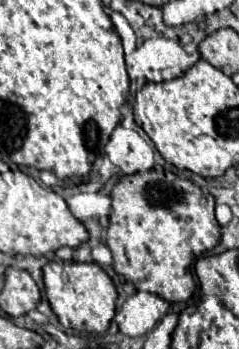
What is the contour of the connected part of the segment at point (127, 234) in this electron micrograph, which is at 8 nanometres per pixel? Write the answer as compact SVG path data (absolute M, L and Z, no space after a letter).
M157 166L145 174L125 176L119 184L115 184L111 192L113 208L109 214L109 228L105 236L105 244L113 254L113 268L117 274L125 276L135 284L137 290L153 292L167 302L185 302L193 296L197 284L191 274L193 262L201 256L201 252L211 250L221 240L221 226L215 220L215 200L211 194L203 194L197 184L187 178L177 176L175 172Z

